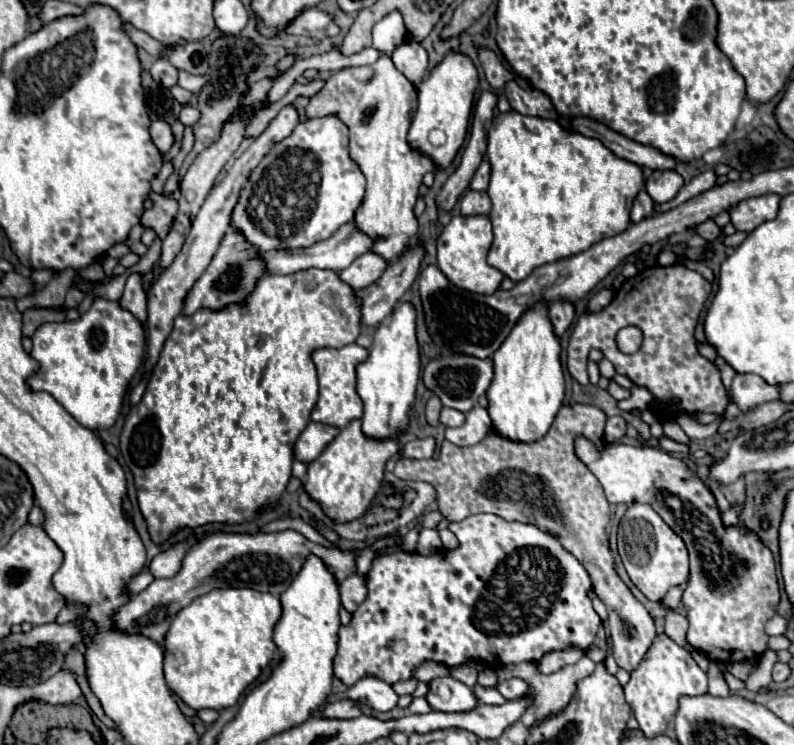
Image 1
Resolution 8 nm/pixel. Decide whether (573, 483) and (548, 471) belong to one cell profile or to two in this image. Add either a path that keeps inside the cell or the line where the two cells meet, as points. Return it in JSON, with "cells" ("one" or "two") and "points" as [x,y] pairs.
{"cells":"one","points":[[560,483]]}

